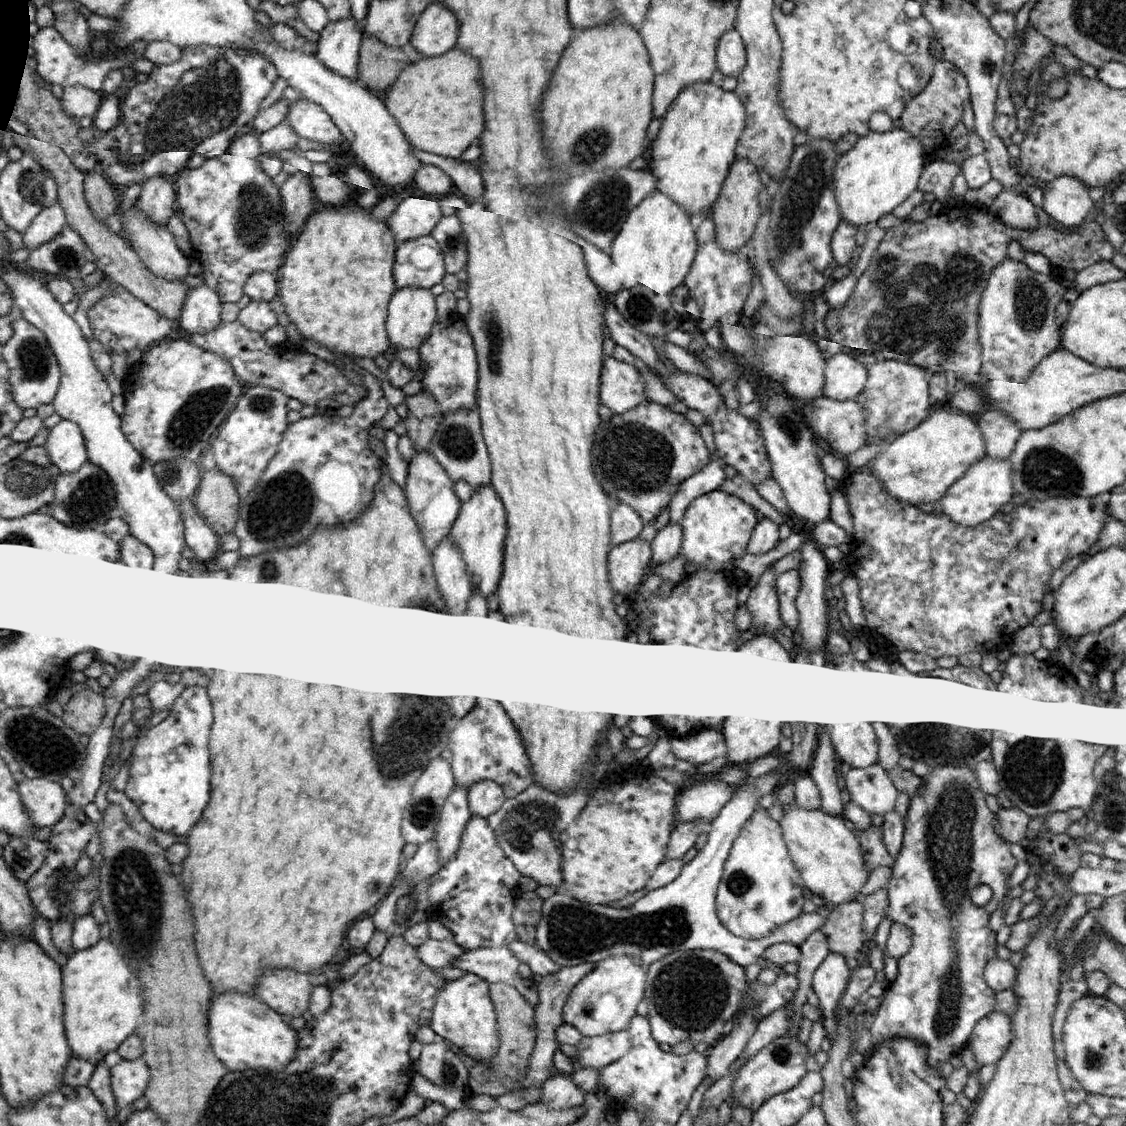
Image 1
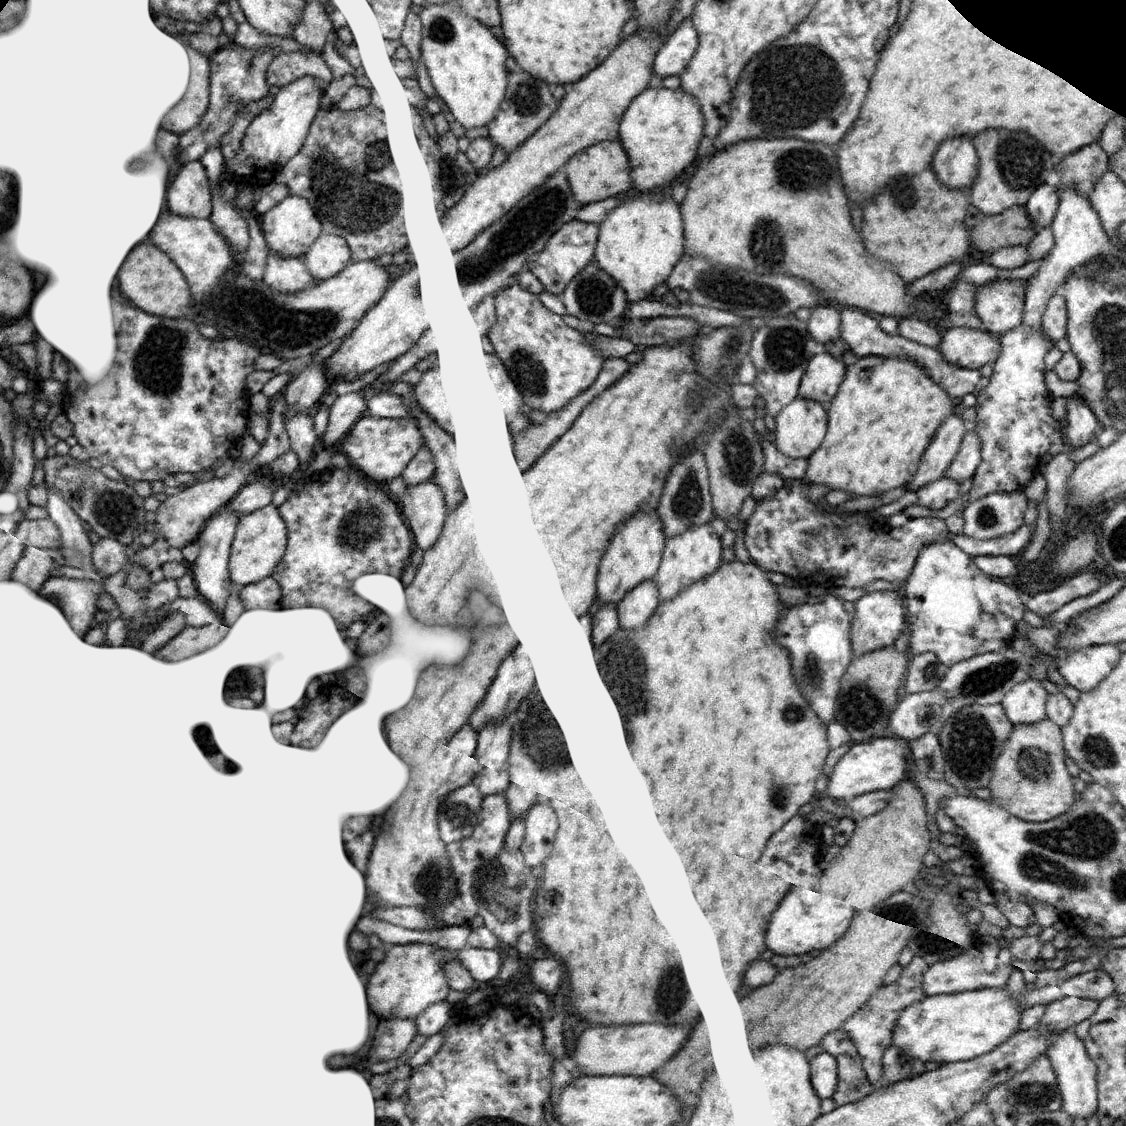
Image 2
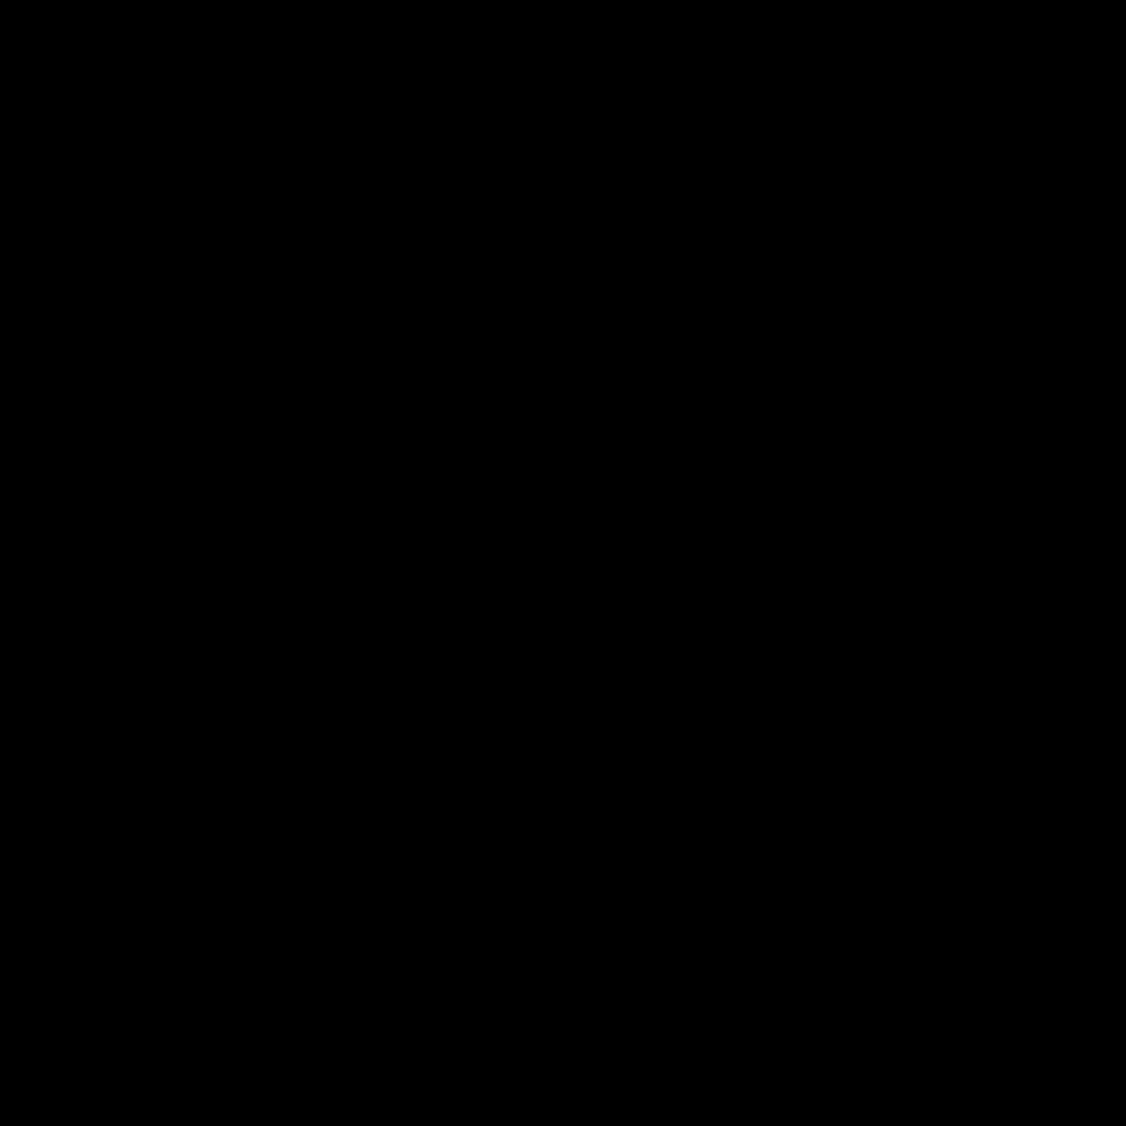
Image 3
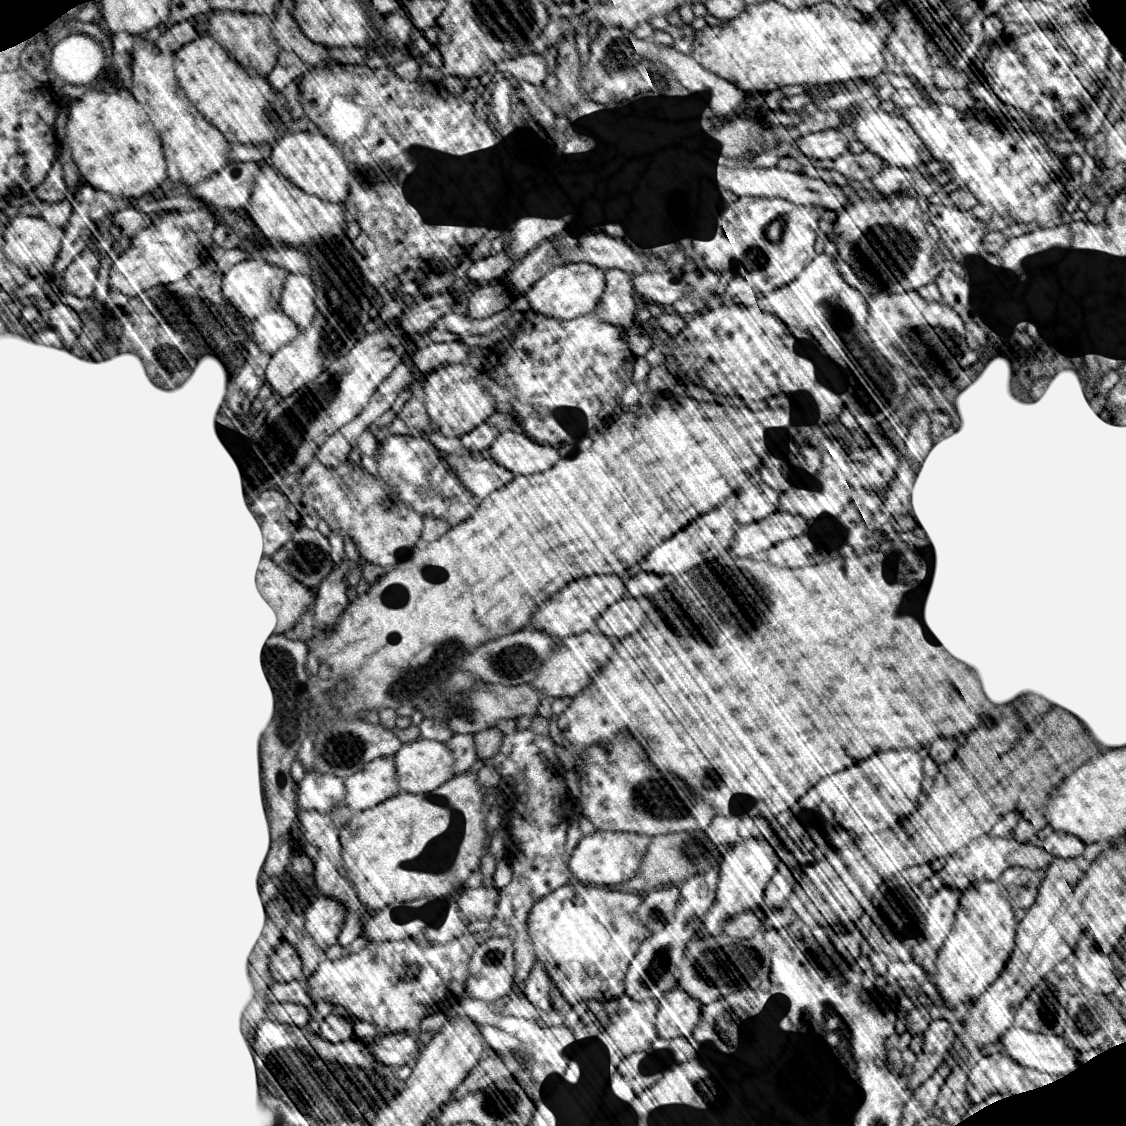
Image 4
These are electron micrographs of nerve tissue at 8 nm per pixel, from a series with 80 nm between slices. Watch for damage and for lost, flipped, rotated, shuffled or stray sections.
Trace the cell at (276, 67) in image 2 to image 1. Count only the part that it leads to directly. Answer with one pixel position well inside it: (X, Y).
(1010, 207)

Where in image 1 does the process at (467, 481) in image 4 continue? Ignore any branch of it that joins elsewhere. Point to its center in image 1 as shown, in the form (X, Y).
(625, 525)

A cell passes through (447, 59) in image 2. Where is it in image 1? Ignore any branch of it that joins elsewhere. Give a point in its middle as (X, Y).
(883, 170)

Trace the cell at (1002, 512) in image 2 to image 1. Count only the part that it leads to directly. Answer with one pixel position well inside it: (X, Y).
(200, 314)

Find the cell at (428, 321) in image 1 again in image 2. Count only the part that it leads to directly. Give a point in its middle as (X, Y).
(800, 431)

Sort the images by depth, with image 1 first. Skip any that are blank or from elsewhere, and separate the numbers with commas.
1, 4, 2

